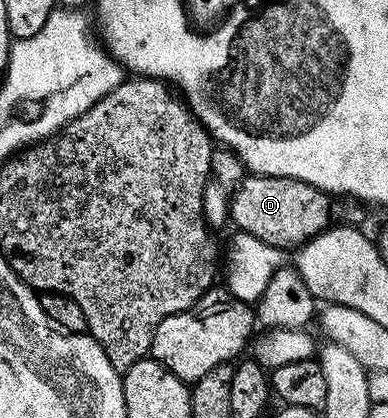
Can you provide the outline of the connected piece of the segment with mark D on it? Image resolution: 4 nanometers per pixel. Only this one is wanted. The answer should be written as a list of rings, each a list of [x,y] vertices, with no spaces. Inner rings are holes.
[[[262,174],[247,176],[230,198],[230,222],[241,233],[256,236],[269,246],[301,247],[331,225],[331,195],[295,178],[266,178]]]

